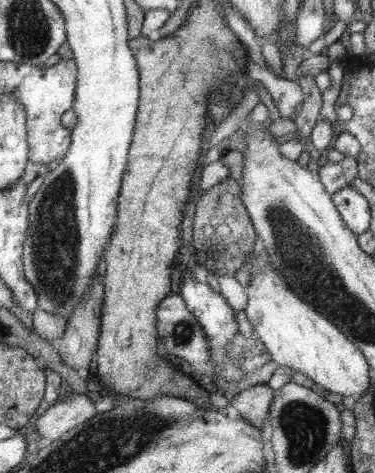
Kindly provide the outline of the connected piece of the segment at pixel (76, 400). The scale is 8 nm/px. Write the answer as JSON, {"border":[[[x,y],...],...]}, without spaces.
{"border":[[[69,394],[67,398],[51,405],[35,422],[35,430],[41,438],[57,440],[79,424],[97,415],[95,398],[89,394]]]}

